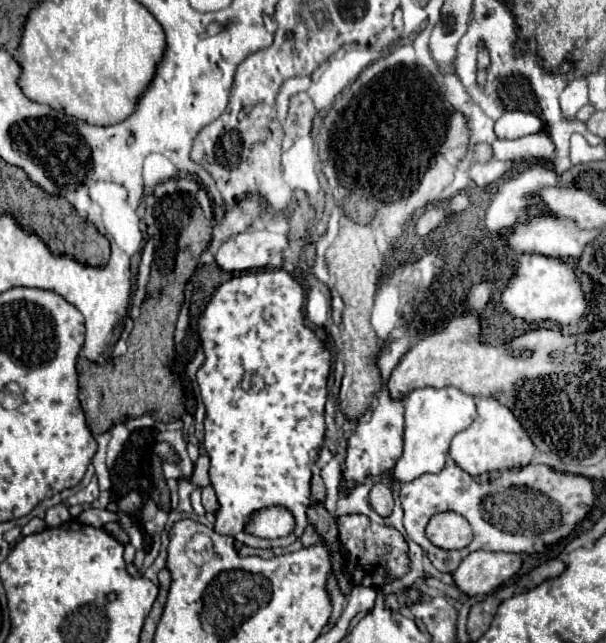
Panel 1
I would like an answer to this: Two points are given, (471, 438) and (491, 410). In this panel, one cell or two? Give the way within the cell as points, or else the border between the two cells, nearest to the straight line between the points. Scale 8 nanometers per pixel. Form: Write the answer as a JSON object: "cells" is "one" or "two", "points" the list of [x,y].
{"cells":"one","points":[[487,428]]}

